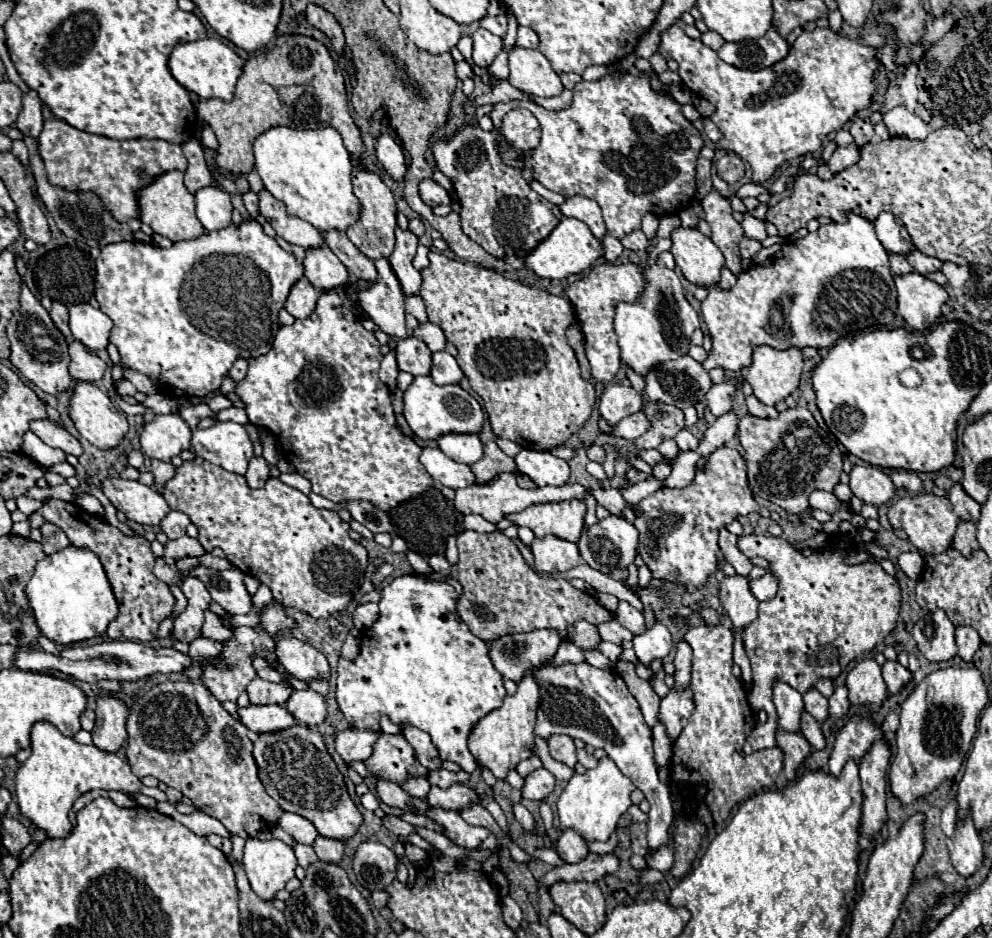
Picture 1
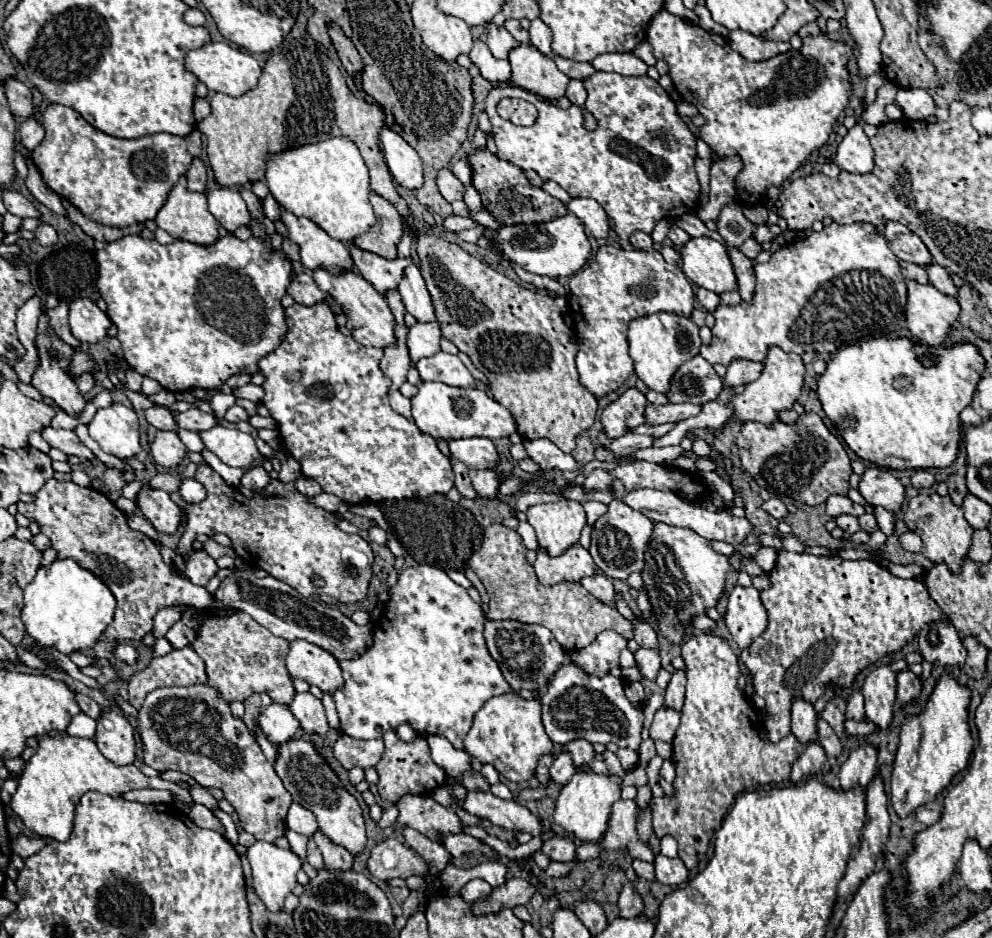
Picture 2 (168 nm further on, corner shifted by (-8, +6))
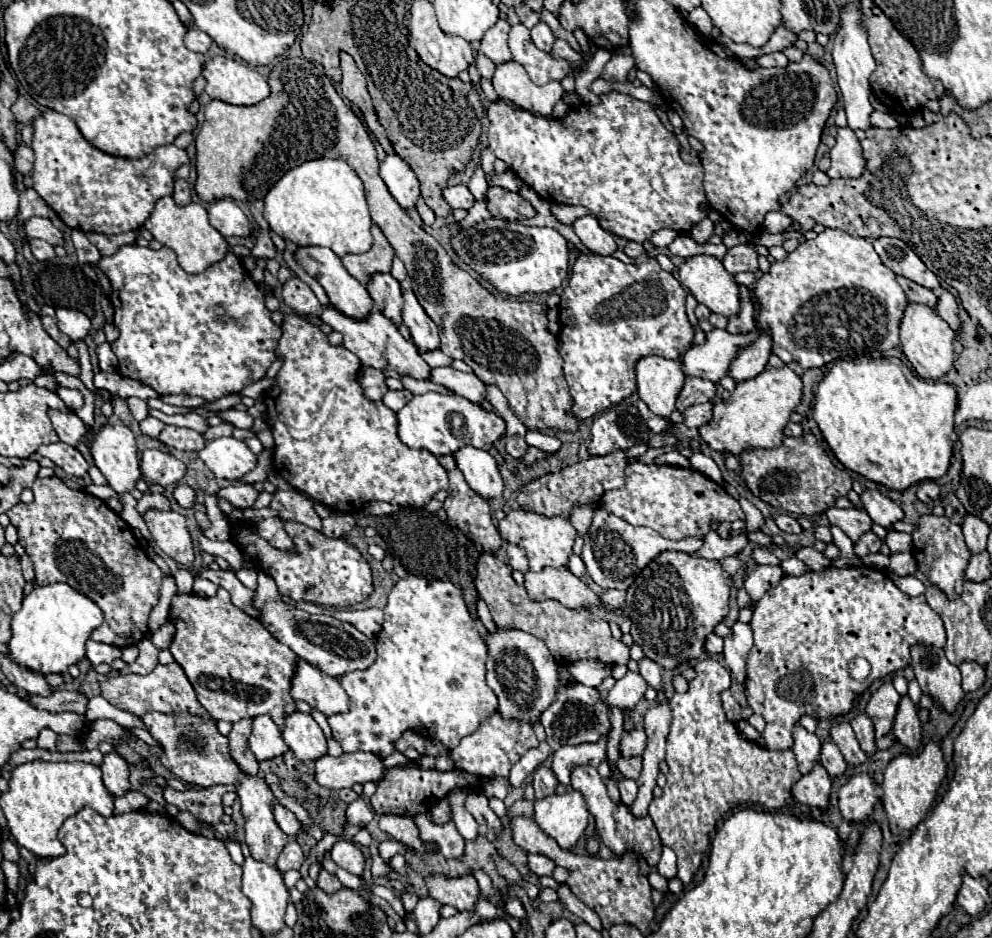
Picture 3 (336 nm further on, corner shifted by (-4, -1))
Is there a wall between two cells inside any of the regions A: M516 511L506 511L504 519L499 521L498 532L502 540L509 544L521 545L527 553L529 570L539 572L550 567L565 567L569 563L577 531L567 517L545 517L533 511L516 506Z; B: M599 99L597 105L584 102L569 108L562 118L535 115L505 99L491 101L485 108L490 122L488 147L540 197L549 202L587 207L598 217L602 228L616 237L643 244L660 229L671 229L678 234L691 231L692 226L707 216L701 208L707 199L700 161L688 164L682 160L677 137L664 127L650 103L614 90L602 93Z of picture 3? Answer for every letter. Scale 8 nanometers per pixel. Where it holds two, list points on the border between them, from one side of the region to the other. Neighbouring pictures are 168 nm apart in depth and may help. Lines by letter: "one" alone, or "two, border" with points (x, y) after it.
A: one
B: one

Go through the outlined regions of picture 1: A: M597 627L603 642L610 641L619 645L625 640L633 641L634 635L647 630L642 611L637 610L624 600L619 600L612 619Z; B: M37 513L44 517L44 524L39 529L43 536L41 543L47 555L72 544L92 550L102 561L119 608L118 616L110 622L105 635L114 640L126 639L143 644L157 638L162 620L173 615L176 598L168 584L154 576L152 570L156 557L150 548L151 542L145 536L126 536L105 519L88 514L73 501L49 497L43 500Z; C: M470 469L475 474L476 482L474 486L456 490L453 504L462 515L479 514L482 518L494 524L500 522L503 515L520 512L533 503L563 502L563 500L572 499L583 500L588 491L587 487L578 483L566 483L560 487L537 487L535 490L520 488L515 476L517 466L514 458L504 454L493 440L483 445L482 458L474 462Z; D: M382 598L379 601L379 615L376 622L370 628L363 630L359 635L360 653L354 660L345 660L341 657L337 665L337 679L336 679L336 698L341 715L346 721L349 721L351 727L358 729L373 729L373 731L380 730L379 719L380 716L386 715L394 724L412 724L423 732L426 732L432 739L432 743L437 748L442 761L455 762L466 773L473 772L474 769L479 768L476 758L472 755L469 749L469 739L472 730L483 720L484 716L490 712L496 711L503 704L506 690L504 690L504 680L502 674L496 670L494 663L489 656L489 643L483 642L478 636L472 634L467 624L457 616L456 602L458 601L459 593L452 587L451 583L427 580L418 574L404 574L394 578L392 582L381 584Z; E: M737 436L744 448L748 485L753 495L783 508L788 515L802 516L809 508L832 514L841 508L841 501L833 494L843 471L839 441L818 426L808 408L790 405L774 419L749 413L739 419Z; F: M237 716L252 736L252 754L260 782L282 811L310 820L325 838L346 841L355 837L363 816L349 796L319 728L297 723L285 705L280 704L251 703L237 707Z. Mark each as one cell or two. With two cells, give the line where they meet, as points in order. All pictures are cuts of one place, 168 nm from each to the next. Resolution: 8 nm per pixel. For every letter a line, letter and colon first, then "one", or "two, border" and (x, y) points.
A: two, border (613, 617), (624, 626), (635, 634)
B: two, border (44, 521), (47, 520), (55, 523), (65, 533), (70, 543)
C: two, border (514, 473), (503, 472), (485, 483), (475, 483)
D: one
E: two, border (832, 492), (816, 489), (808, 497), (808, 505), (810, 507)
F: two, border (296, 723), (275, 731), (253, 732), (251, 734)

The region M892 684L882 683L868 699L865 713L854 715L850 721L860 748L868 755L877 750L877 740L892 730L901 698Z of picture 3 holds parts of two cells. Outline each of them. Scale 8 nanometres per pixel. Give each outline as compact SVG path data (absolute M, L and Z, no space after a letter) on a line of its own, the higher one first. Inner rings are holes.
M892 682L882 683L866 703L865 715L872 721L877 740L892 730L901 698L892 684Z
M858 713L852 717L850 725L864 753L868 755L874 753L877 750L878 742L875 738L875 730L871 719L865 713Z

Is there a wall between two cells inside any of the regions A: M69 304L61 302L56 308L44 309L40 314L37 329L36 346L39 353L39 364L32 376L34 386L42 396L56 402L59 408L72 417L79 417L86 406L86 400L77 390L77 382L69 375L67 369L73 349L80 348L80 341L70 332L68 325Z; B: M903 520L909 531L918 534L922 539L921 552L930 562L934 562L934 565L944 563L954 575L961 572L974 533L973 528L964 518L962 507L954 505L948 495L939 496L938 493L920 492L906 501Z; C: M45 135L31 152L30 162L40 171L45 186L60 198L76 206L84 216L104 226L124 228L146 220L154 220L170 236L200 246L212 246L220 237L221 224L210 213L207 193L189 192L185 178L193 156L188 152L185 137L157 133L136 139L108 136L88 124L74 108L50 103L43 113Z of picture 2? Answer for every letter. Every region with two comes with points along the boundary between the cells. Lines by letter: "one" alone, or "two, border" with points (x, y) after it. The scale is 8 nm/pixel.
A: two, border (44, 311), (52, 330), (73, 348)
B: one
C: two, border (184, 176), (182, 175), (169, 190), (164, 203), (155, 213), (154, 219)

